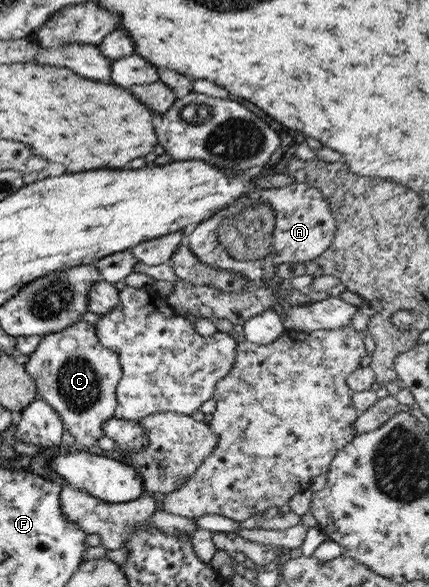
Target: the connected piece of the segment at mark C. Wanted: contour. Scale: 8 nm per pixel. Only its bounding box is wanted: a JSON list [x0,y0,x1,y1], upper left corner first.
[23,320,120,451]

